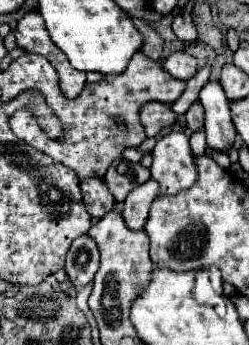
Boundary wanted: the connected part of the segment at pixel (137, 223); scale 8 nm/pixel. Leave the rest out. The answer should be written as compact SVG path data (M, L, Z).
M154 179L146 181L144 185L138 185L136 189L132 189L128 193L128 197L124 201L122 217L130 229L142 229L144 227L148 213L150 213L150 207L152 207L152 201L156 197L158 197L158 183Z

